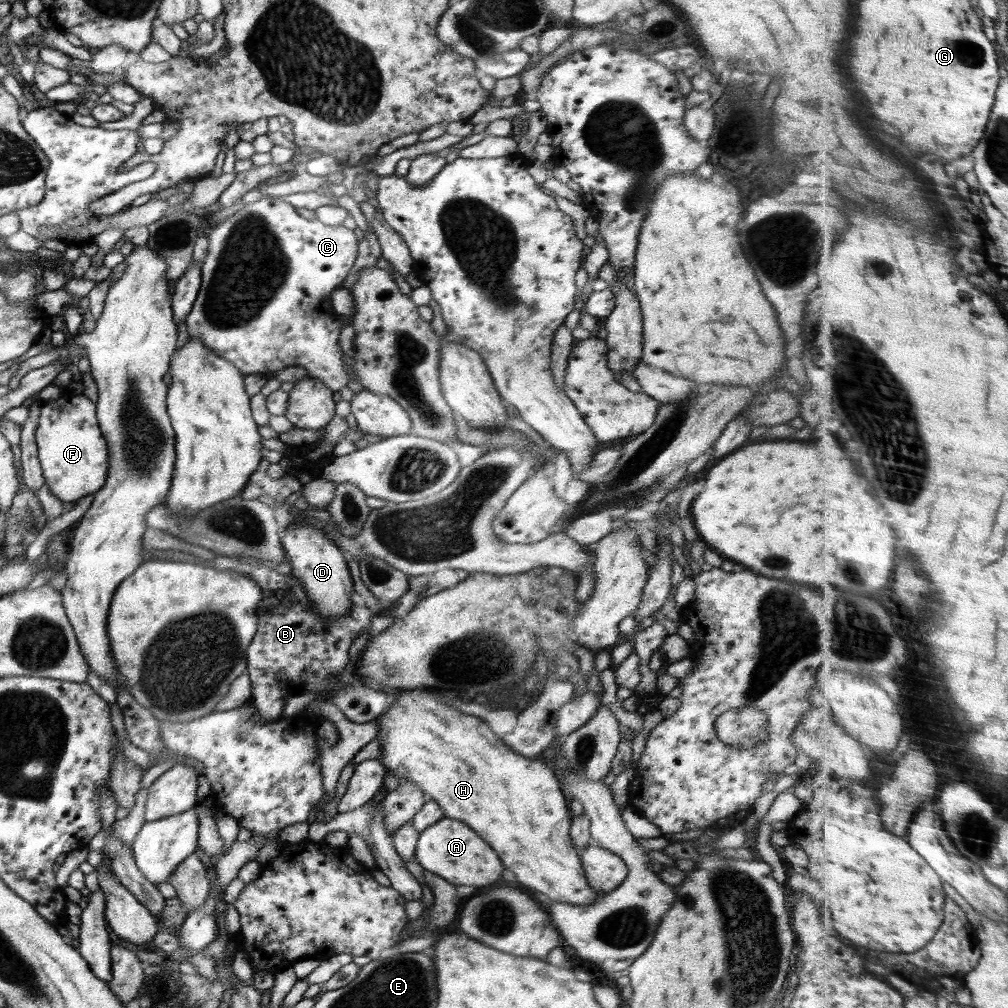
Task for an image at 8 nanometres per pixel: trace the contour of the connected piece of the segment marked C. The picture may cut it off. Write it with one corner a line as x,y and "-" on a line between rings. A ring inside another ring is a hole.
264,197
252,204
247,204
244,209
220,221
220,224
214,228
208,229
209,245
207,255
201,266
201,287
198,291
198,299
194,302
190,314
186,316
184,321
191,338
197,338
214,354
231,362
245,376
248,374
261,374
268,377
270,374
288,366
302,366
302,368
308,370
308,377
315,377
334,393
347,386
349,378
346,363
343,361
342,349
339,345
342,322
329,302
332,292
341,286
344,279
349,276
350,268
354,266
359,241
356,239
354,231
341,223
326,226
318,219
309,220
302,217
296,209
279,197

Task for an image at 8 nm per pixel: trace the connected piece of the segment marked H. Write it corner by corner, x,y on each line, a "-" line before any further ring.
427,690
420,695
396,692
395,701
375,720
379,726
379,760
383,762
383,766
396,778
416,784
429,799
437,802
446,818
466,822
480,838
484,838
494,848
502,864
516,874
520,884
534,888
532,891
542,892
552,900
571,905
591,905
603,898
605,893
595,892
586,880
581,858
570,842
570,799
566,796
564,800
560,777
545,763
513,751
490,730
486,721
448,705
438,691

